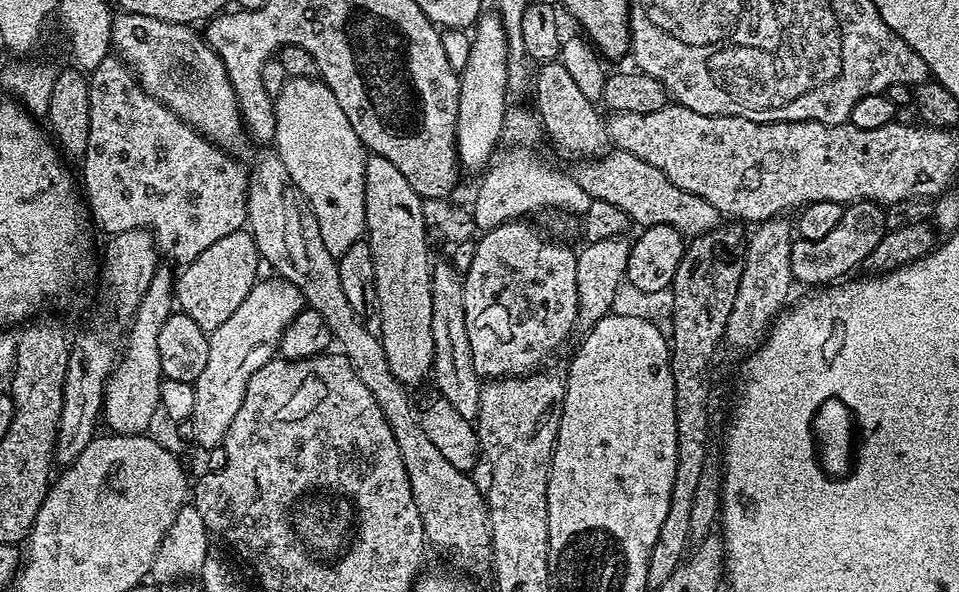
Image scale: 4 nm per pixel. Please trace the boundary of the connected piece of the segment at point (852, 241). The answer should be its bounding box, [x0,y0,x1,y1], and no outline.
[790,200,886,286]

